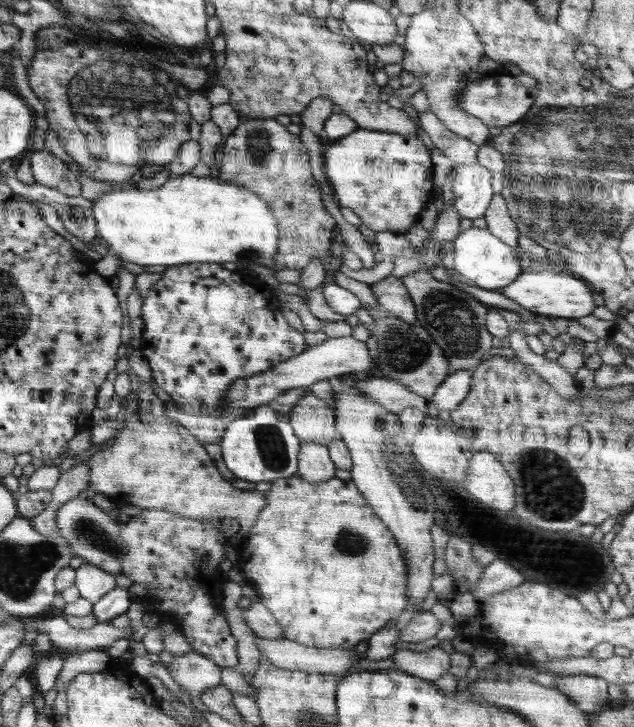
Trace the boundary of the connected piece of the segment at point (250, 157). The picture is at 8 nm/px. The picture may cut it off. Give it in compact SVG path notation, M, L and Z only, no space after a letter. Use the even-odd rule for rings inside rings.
M247 119L231 132L231 135L224 143L222 151L222 164L219 167L218 180L241 184L249 188L254 194L265 200L274 218L277 220L277 229L279 234L277 244L277 255L273 258L273 265L270 270L274 273L292 269L302 272L315 258L322 261L324 271L330 273L328 268L330 261L330 246L332 242L332 230L337 222L335 218L326 210L321 199L321 190L317 180L311 171L311 160L307 153L307 148L300 141L300 135L292 134L284 125L280 125L275 119Z

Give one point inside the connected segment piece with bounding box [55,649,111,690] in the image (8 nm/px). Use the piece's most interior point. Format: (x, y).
(92, 661)

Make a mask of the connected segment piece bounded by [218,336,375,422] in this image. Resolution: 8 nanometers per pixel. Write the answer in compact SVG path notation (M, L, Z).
M352 336L346 338L327 339L317 346L310 347L299 356L294 356L277 364L274 368L249 378L236 379L229 386L221 403L221 418L227 422L234 421L239 411L268 405L271 400L291 388L300 388L316 384L319 380L334 381L339 375L350 372L368 372L374 368L375 362L364 342L359 342Z

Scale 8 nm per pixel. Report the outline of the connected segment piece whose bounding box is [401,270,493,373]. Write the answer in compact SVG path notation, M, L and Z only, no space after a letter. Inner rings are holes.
M418 270L406 274L401 280L414 304L416 320L430 334L430 338L436 340L443 356L448 359L450 373L477 367L489 357L493 349L493 337L485 322L489 308L458 287L433 279L430 271Z

